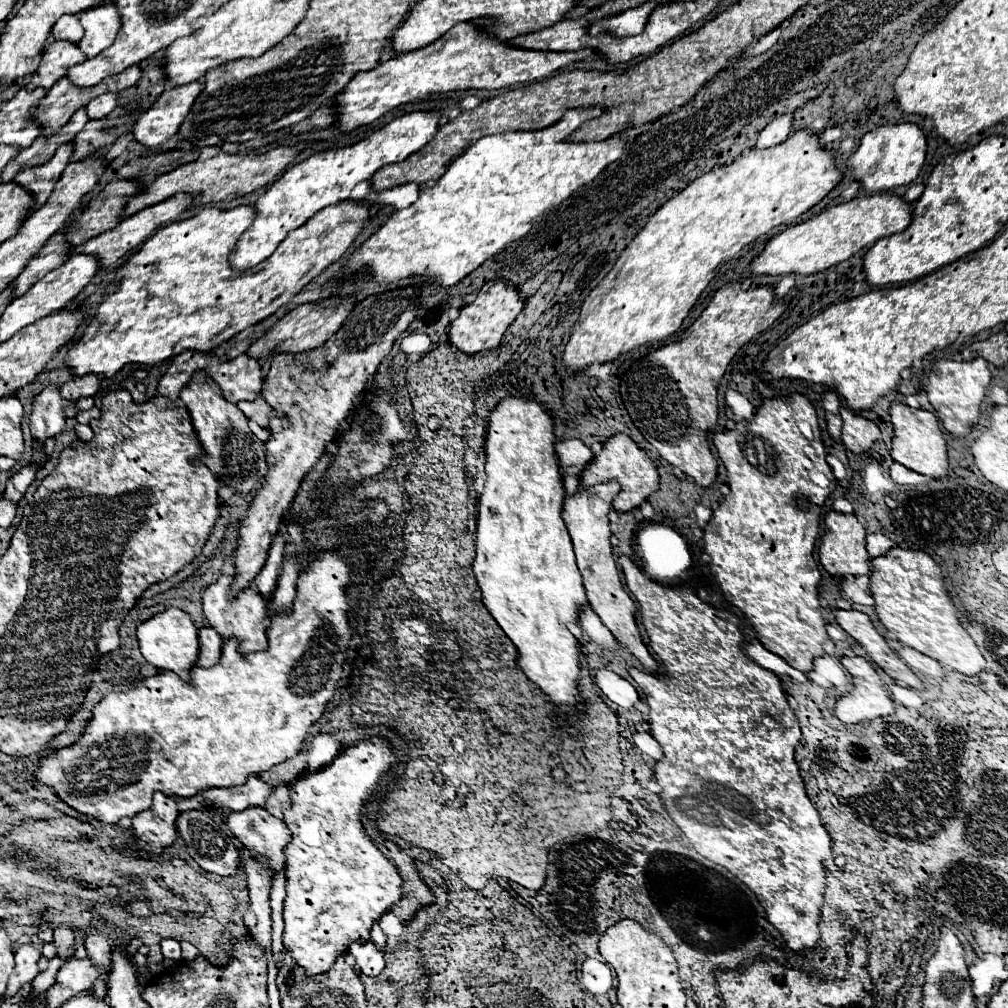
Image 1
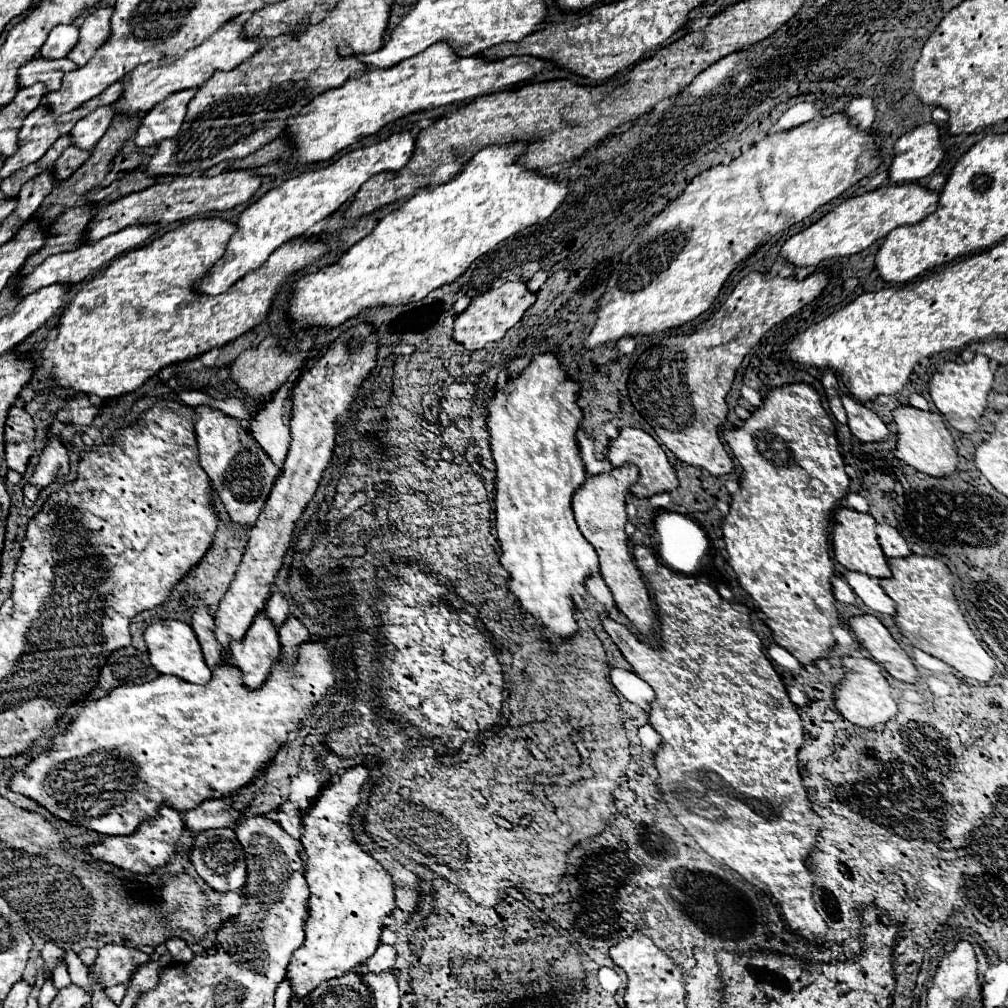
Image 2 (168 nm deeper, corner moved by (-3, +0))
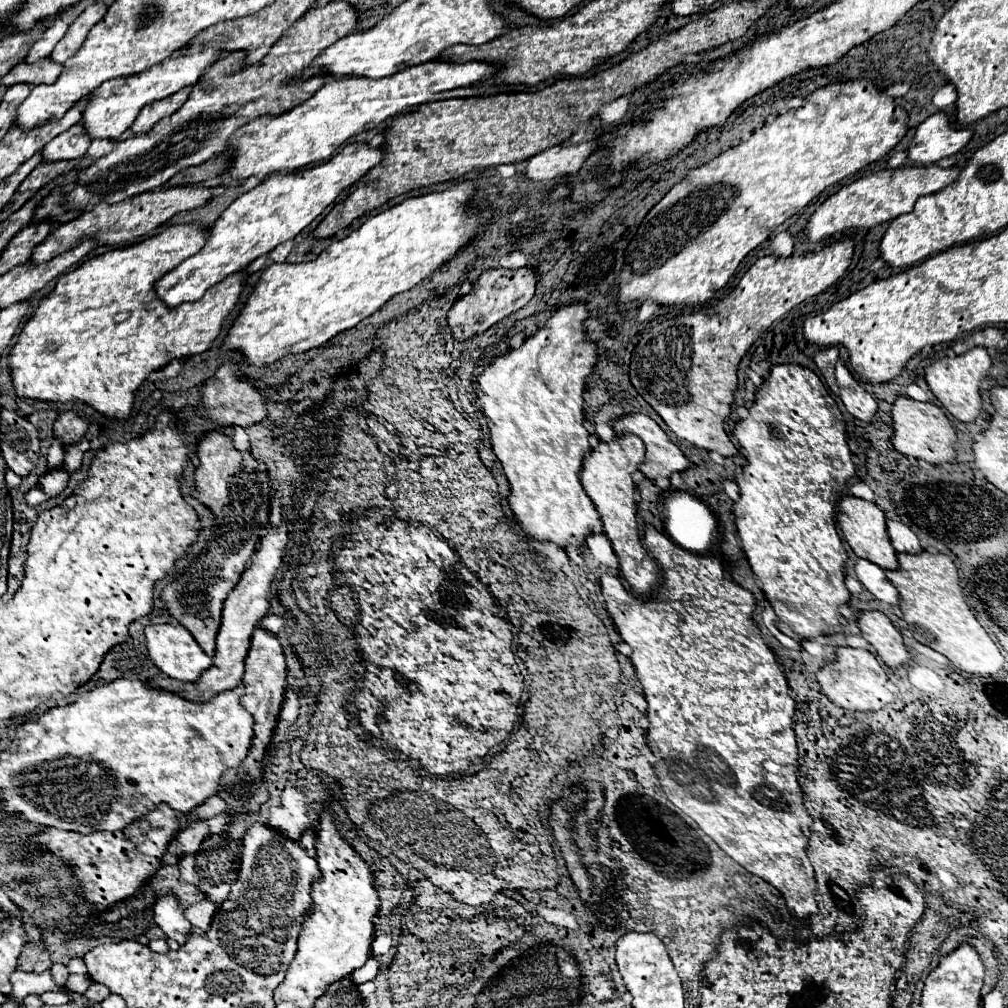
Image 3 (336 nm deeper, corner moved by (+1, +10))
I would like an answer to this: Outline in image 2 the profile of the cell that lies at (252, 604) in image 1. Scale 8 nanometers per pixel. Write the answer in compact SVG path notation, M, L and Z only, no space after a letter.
M263 612L253 620L241 642L231 642L231 656L233 666L239 666L243 672L243 684L247 684L249 690L261 688L281 658L277 628Z

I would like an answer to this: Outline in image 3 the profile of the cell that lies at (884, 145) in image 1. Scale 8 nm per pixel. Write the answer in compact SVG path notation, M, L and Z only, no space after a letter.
M937 112L917 126L917 132L907 148L907 160L917 166L935 164L959 152L971 138L971 130L953 130L943 112Z

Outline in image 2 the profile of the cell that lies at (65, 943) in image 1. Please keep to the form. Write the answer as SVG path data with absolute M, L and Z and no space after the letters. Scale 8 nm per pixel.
M67 952L67 970L69 976L73 980L73 984L81 986L87 994L91 994L91 982L89 982L89 968L79 960L79 956L75 952Z

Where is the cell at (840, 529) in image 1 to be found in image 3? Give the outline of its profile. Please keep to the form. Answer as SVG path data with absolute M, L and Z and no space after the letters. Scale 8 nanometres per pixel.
M843 496L839 502L839 512L837 512L837 524L839 530L845 538L845 542L849 544L849 548L859 556L865 558L869 562L875 562L877 566L885 568L885 570L897 570L899 562L897 562L897 552L889 542L887 530L885 530L885 514L867 500L855 498L855 496Z

